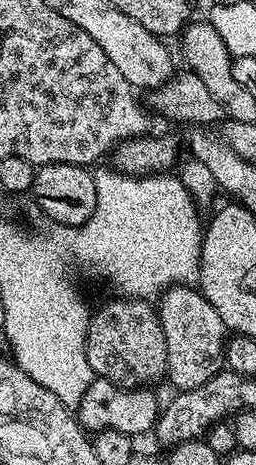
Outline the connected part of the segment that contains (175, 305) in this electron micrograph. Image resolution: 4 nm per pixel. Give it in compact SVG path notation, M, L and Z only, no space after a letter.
M174 285L158 298L157 308L161 331L165 331L166 380L171 380L179 391L209 383L209 379L213 379L213 375L224 368L223 346L227 344L229 336L227 325L221 315L217 315L217 307L213 307L213 303L209 303L209 299L205 299L198 288Z

